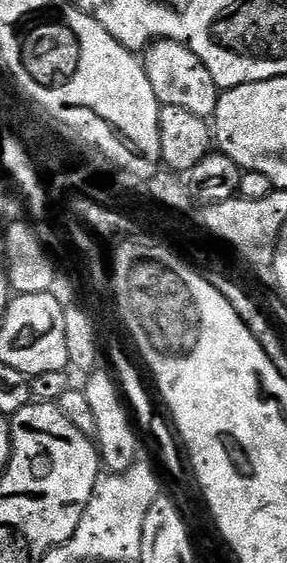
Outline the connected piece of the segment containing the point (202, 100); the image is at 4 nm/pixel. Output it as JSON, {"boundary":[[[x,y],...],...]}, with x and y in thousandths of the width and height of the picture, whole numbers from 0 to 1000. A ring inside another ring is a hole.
{"boundary":[[[554,69],[505,89],[502,114],[516,147],[530,147],[530,162],[544,162],[554,188],[641,190],[641,197],[669,197],[686,208],[742,210],[767,171],[760,149],[739,140],[739,126],[697,112],[655,82]]]}

